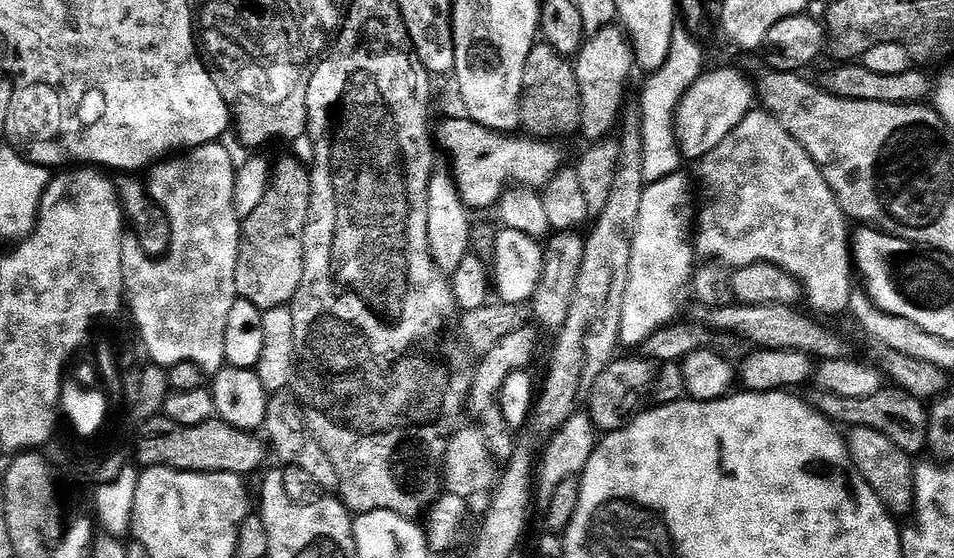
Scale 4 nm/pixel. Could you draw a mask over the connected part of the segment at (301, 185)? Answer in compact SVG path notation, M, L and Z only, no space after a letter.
M294 158L276 162L262 202L241 223L238 266L235 268L239 299L249 301L261 311L291 303L301 286L308 241L316 236L316 218L309 212L311 200L312 182L307 170Z

